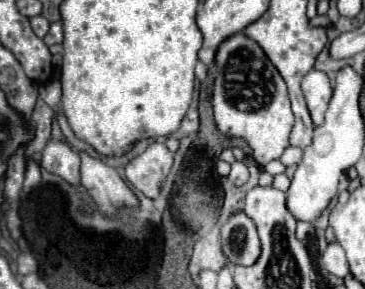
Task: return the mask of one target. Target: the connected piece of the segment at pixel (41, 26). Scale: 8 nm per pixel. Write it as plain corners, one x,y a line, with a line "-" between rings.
33,16
31,18
31,28
39,38
43,38
49,32
49,22
43,16

